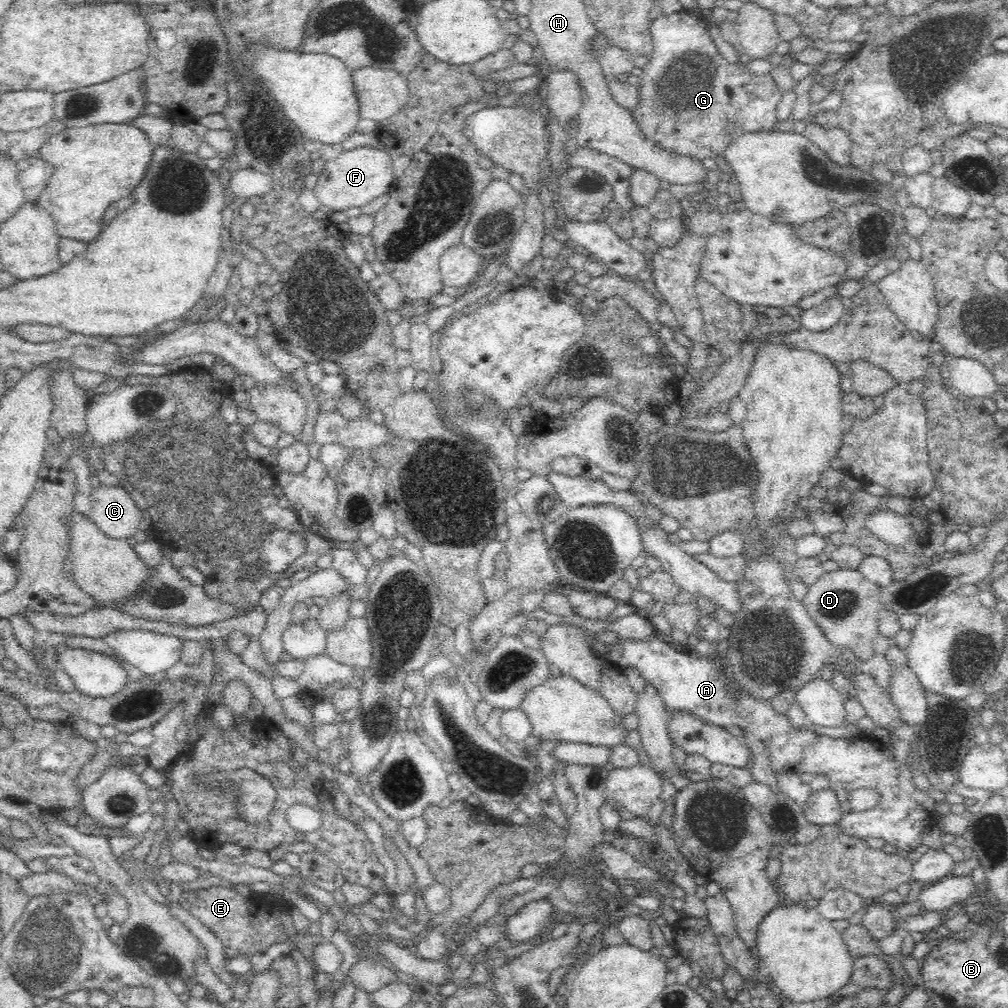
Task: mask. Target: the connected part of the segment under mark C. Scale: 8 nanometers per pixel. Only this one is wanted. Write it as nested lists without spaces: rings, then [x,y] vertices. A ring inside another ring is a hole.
[[[100,486],[93,490],[89,517],[110,538],[127,539],[138,532],[141,508],[120,486]]]

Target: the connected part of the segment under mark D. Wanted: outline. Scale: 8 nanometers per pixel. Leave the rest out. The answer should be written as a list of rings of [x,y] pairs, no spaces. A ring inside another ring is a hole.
[[[836,570],[825,573],[808,589],[801,603],[806,607],[809,615],[816,621],[822,629],[825,637],[837,648],[848,648],[854,652],[859,661],[865,661],[873,654],[872,642],[877,636],[878,630],[878,611],[881,609],[880,596],[881,587],[860,574],[858,570]]]

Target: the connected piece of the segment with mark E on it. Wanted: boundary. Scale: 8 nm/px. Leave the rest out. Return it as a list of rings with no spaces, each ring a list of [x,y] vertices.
[[[213,886],[207,889],[184,891],[178,902],[218,937],[223,952],[228,950],[226,954],[234,952],[234,956],[248,957],[257,952],[262,953],[273,943],[284,940],[281,918],[284,913],[291,916],[289,908],[292,906],[280,896],[282,910],[279,910],[277,903],[264,898],[263,893],[256,892],[256,896],[254,893],[252,896],[242,896],[233,886]]]

